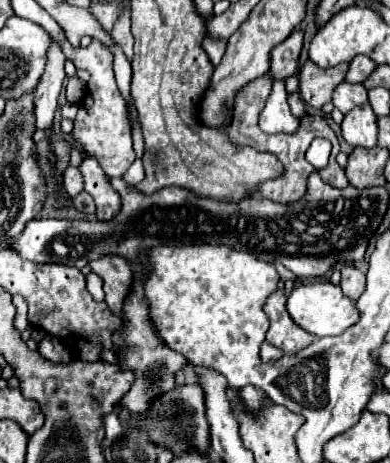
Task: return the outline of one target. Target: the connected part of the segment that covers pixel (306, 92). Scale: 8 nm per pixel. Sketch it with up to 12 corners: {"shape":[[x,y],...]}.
{"shape":[[307,61],[299,73],[301,99],[321,109],[345,81],[349,63],[321,69]]}

